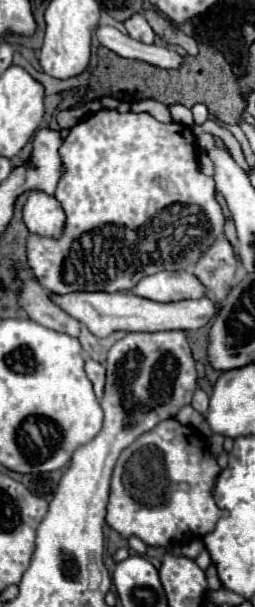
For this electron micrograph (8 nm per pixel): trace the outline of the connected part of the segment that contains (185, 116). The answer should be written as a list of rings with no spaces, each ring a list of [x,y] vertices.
[[[169,105],[169,111],[171,111],[173,121],[183,123],[183,125],[193,125],[193,115],[191,115],[191,111],[187,107],[183,107],[183,105]]]

